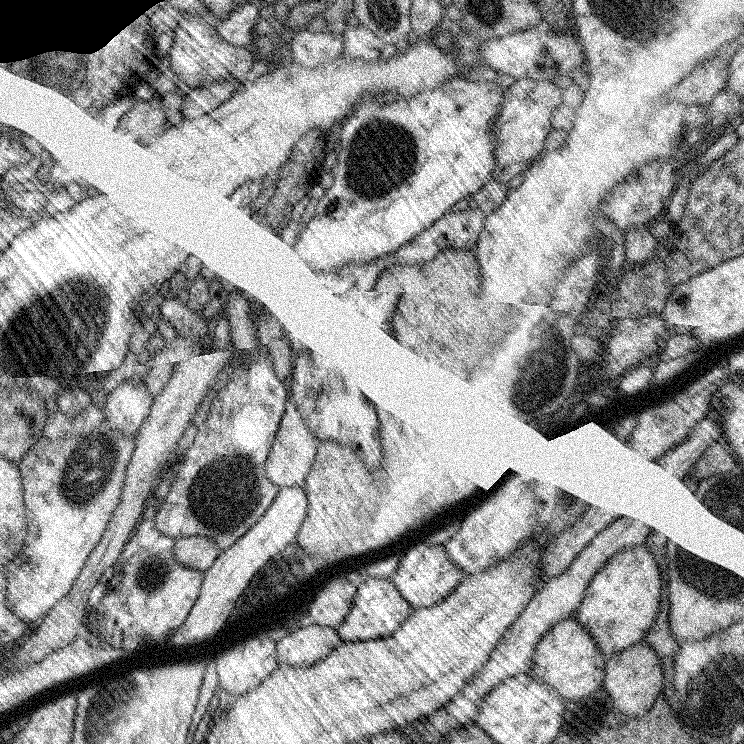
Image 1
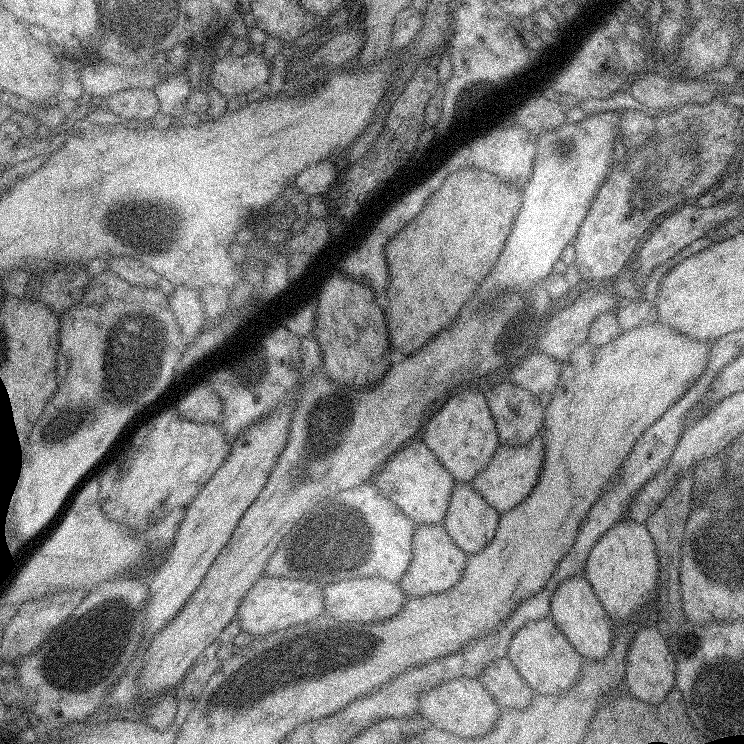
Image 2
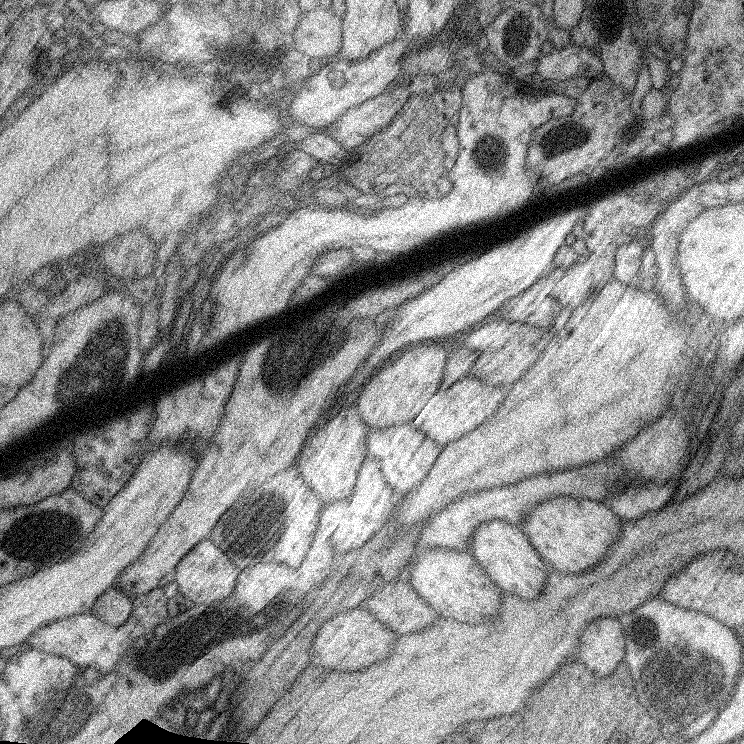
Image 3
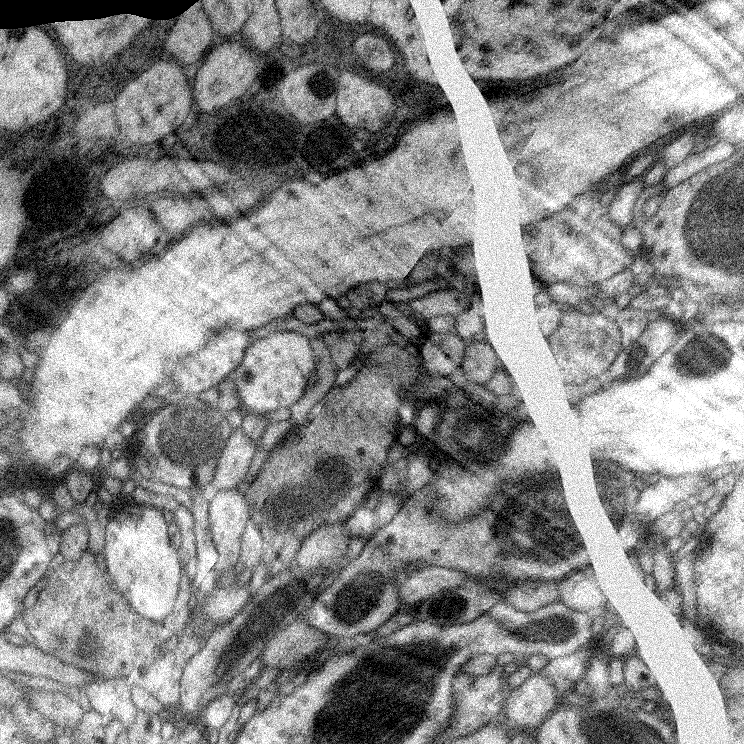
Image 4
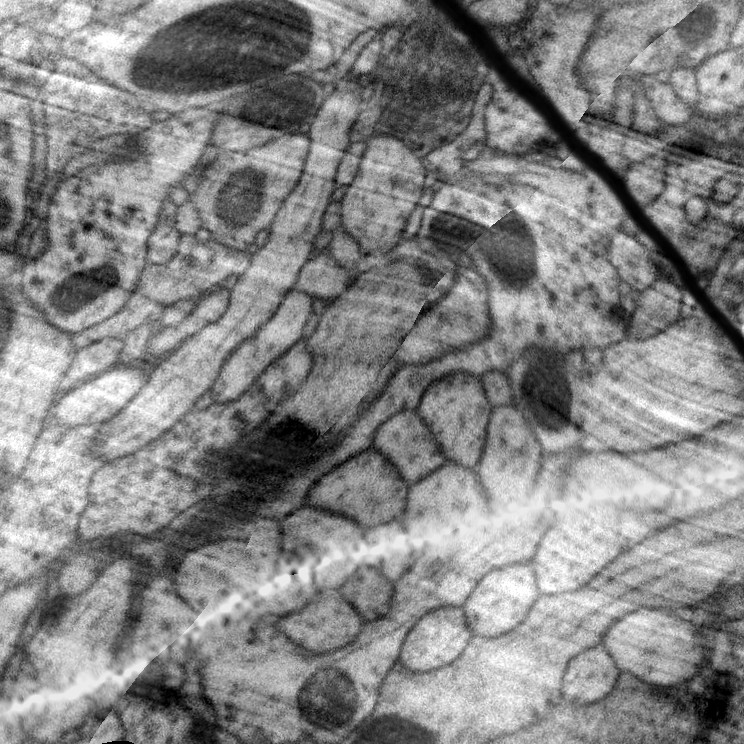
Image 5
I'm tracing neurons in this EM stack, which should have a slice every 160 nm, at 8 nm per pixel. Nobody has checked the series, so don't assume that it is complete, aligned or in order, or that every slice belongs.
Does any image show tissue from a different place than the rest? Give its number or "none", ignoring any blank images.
4

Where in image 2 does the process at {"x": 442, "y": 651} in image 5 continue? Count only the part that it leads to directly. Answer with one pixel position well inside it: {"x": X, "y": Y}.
{"x": 544, "y": 657}

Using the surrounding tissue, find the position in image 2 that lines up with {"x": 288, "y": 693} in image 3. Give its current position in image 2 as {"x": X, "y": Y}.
{"x": 378, "y": 740}

